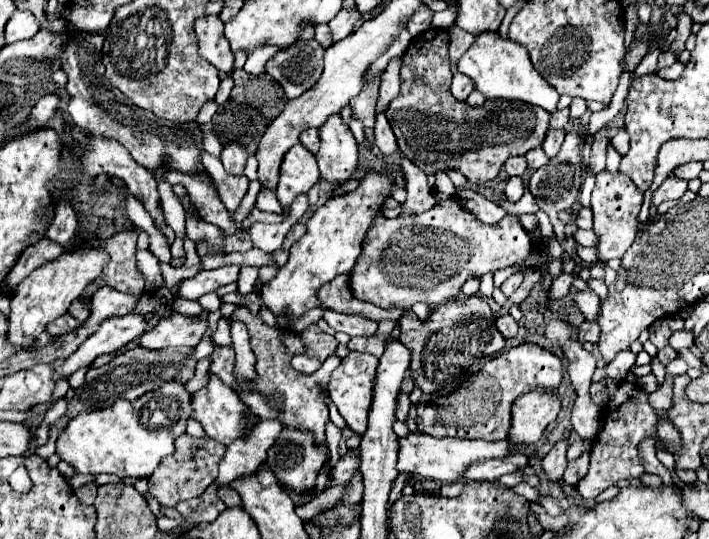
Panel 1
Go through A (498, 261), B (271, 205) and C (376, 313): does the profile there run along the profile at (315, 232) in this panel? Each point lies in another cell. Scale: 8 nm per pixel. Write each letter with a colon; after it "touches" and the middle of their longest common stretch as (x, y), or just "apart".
A: touches (362, 243)
B: apart
C: touches (323, 284)

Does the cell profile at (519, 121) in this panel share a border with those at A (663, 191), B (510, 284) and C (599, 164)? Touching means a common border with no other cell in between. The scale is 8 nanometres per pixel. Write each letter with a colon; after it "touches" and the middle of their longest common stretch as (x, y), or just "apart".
A: apart
B: apart
C: apart

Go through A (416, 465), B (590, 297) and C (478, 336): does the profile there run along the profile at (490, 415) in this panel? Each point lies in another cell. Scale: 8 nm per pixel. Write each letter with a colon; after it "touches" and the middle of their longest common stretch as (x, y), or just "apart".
A: touches (462, 438)
B: apart
C: touches (475, 372)

